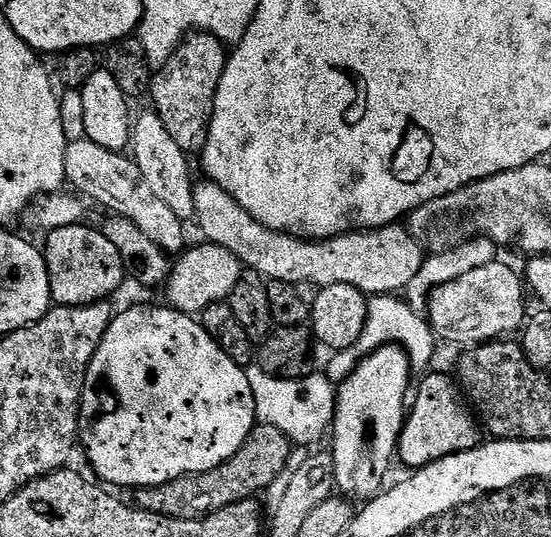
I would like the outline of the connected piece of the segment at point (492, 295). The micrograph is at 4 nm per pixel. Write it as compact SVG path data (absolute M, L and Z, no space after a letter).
M492 263L478 270L467 272L451 282L443 283L428 294L429 317L427 325L434 338L454 341L463 347L479 346L482 343L501 339L504 333L516 334L527 320L525 301L521 298L523 281L500 263Z

